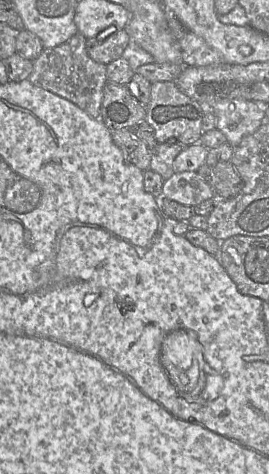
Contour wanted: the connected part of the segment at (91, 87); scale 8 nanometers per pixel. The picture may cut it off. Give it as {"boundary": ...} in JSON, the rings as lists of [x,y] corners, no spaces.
{"boundary":[[[77,32],[61,45],[44,48],[33,60],[33,70],[27,78],[33,85],[75,103],[91,117],[101,120],[103,89],[107,82],[106,65],[91,59],[86,48],[87,39]]]}

